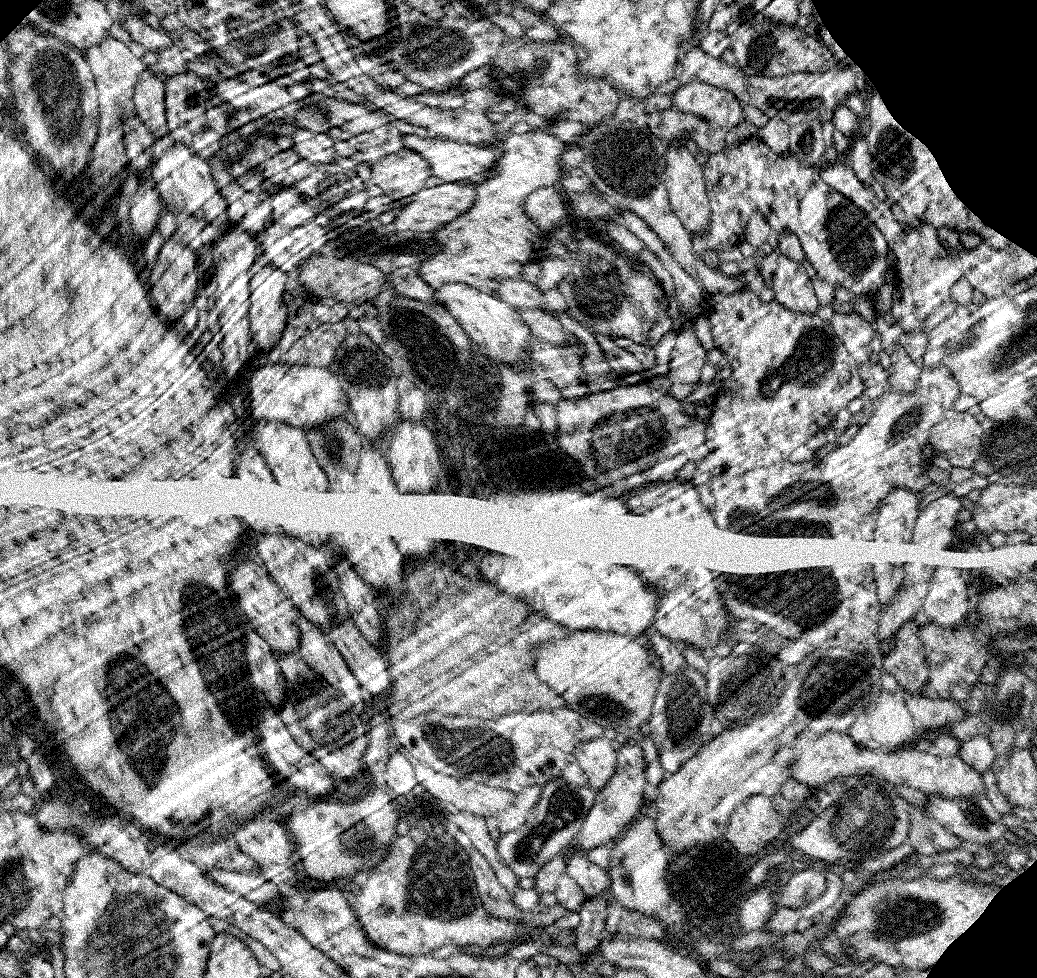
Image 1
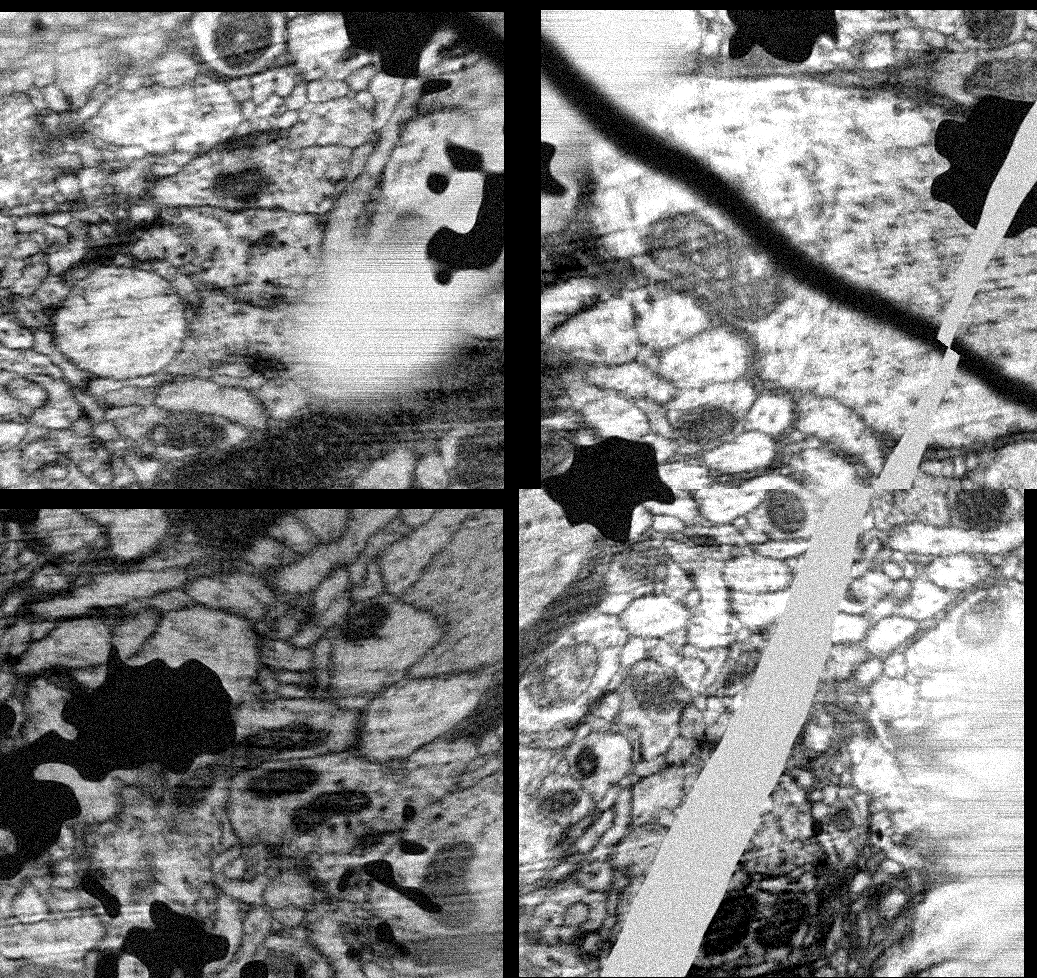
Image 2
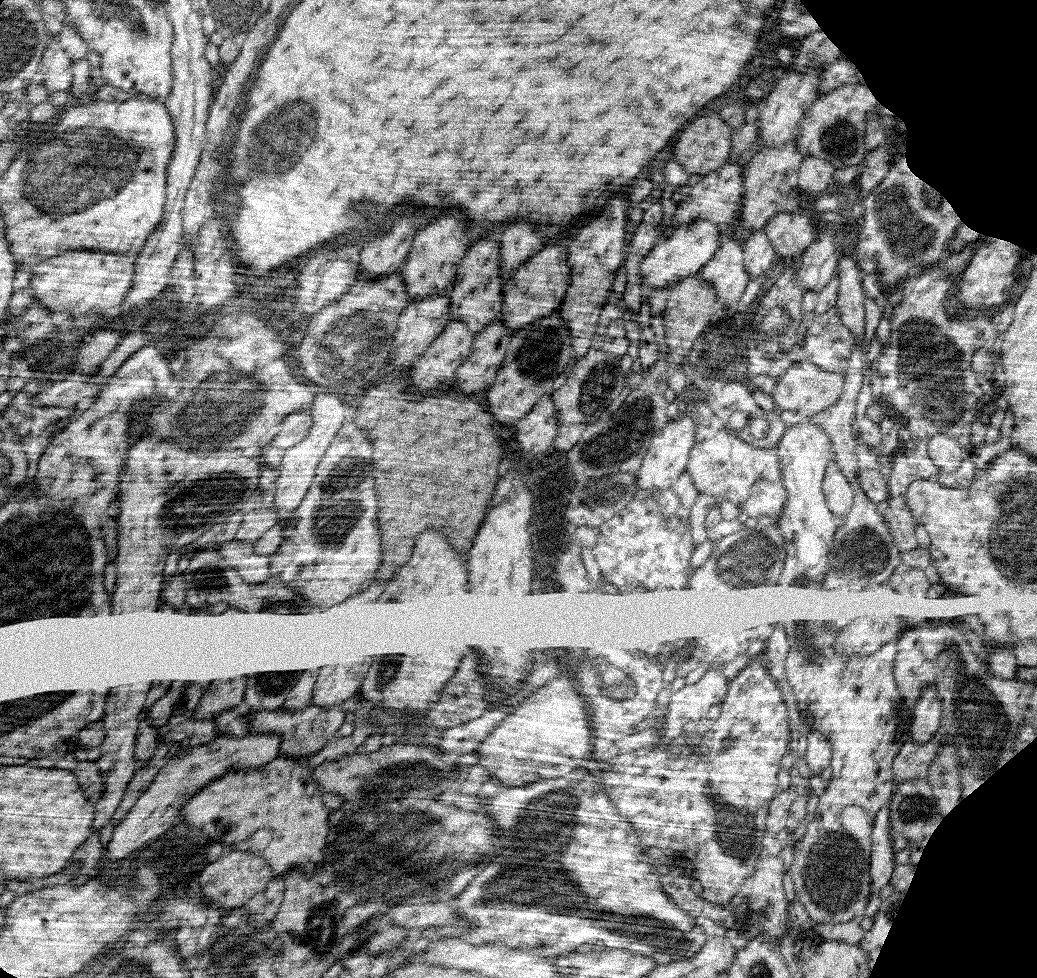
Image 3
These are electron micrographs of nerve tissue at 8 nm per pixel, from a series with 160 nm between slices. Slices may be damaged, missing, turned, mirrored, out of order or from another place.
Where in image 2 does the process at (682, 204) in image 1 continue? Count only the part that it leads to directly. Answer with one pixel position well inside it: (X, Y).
(642, 851)

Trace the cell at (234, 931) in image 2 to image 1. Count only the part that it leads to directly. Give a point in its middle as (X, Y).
(936, 524)

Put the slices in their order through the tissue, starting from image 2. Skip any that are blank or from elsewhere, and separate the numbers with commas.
2, 1, 3

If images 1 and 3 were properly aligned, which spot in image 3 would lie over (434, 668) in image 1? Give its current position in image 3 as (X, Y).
(420, 468)

